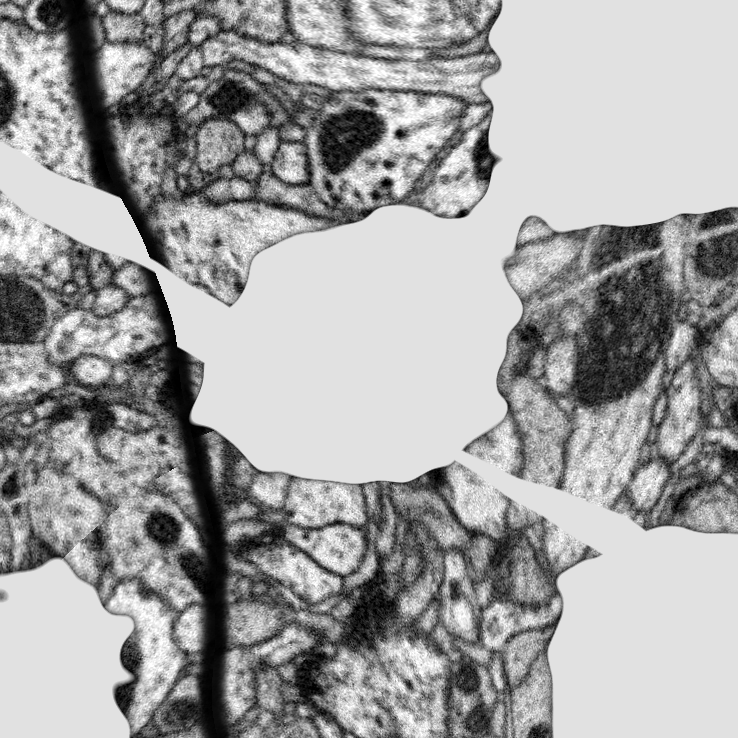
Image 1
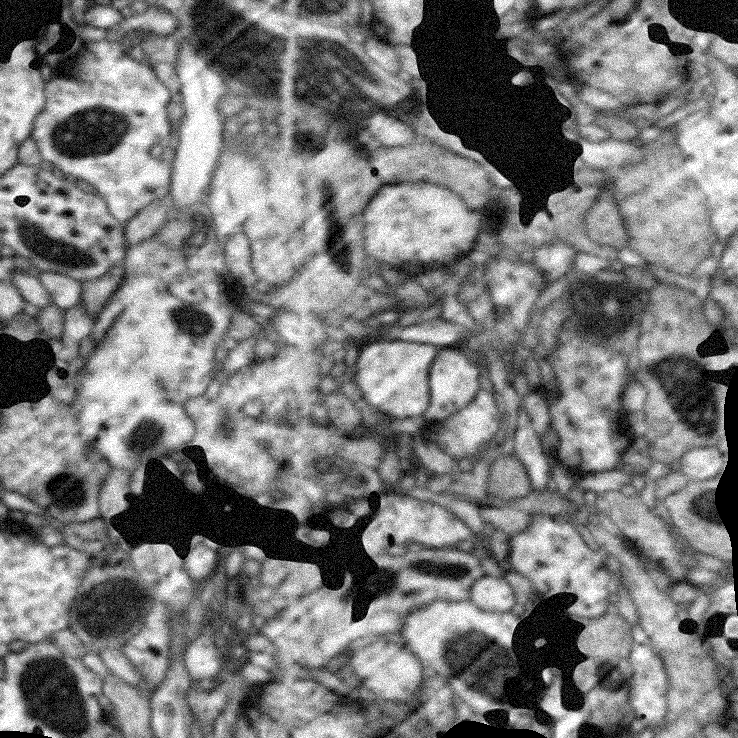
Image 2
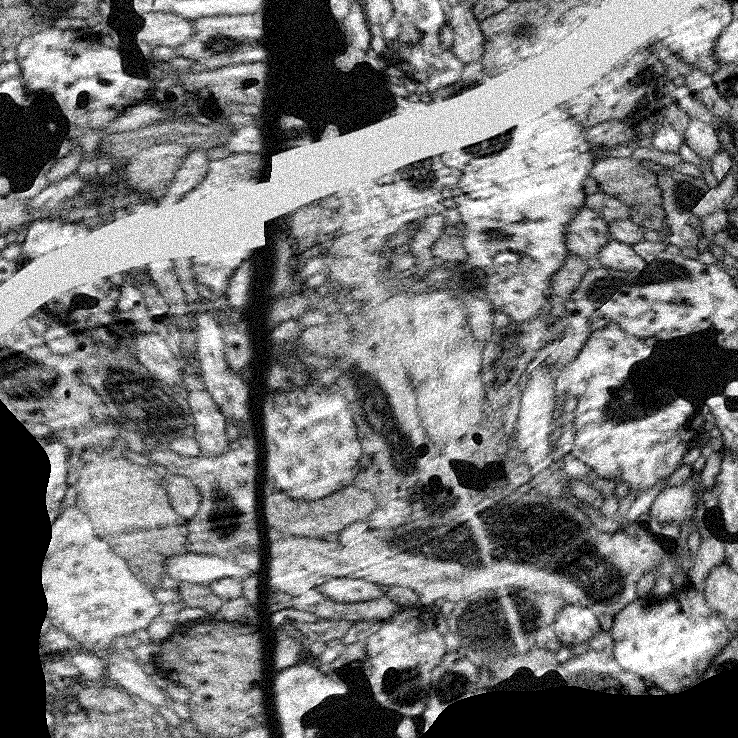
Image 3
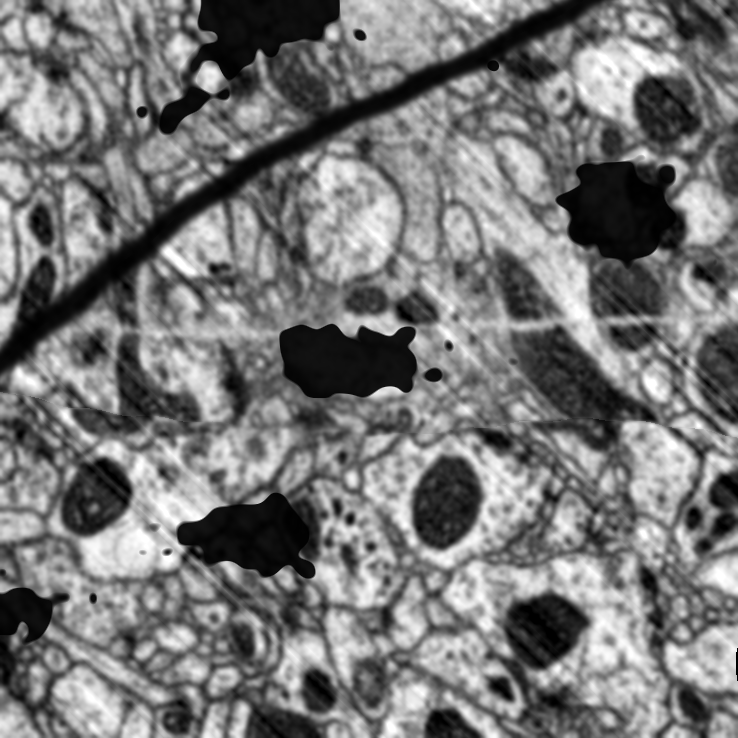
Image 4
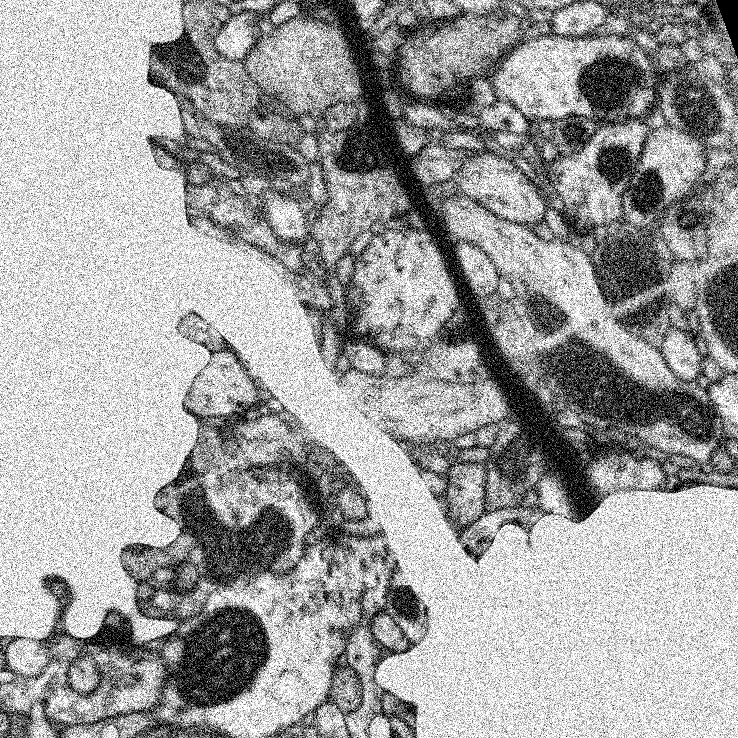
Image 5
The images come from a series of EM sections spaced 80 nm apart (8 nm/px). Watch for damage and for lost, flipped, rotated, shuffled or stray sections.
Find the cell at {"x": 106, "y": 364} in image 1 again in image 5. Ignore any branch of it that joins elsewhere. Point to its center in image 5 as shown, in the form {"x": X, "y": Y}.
{"x": 29, "y": 656}

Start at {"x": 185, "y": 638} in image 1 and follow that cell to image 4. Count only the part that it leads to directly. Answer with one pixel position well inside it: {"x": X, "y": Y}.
{"x": 12, "y": 178}

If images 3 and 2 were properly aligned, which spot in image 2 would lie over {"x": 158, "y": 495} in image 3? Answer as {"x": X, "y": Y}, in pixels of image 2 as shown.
{"x": 634, "y": 228}

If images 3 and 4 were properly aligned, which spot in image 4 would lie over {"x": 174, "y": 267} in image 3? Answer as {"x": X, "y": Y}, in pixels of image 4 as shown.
{"x": 193, "y": 159}

